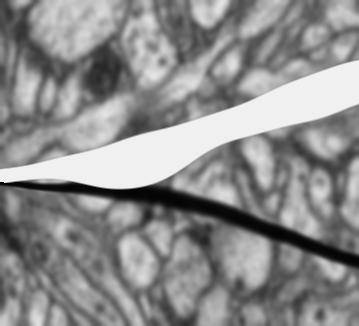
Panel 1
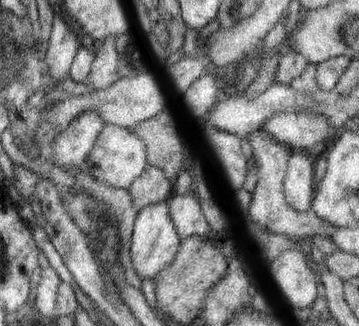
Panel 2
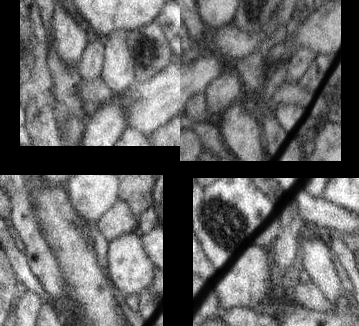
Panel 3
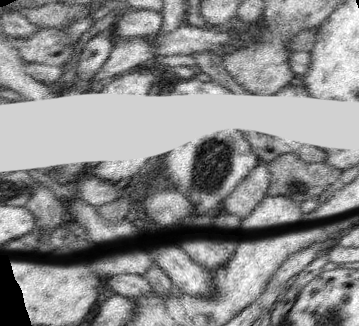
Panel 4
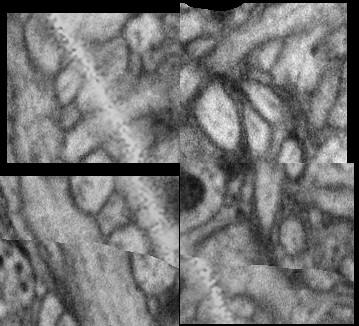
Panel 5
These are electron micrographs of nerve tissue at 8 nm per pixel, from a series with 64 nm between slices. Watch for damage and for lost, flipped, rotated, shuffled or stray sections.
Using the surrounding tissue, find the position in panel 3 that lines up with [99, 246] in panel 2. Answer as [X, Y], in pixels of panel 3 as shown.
[78, 272]

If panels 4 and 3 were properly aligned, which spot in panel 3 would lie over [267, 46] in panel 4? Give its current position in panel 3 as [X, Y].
[270, 294]

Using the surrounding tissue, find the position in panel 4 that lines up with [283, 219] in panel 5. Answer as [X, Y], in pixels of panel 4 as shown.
[203, 22]

